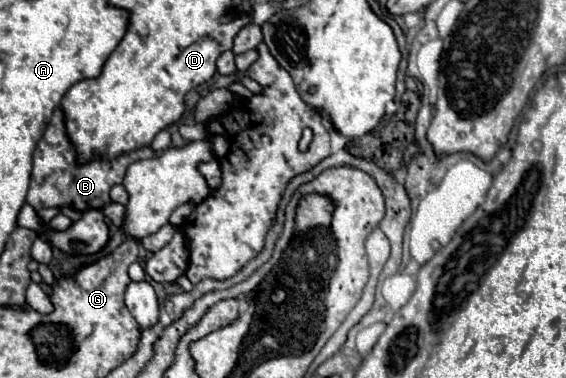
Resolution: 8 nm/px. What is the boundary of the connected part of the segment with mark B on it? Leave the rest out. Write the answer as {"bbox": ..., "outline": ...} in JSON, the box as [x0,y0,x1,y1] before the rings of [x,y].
{"bbox":[27,108,155,212],"outline":[[[57,108],[33,154],[33,174],[31,174],[31,186],[27,192],[27,204],[31,204],[35,210],[41,210],[47,206],[55,206],[55,208],[69,206],[81,212],[91,208],[103,208],[105,204],[111,202],[109,188],[123,182],[127,166],[131,162],[153,158],[153,156],[155,156],[155,150],[151,146],[141,146],[137,150],[119,154],[113,160],[89,160],[85,164],[79,164],[75,146],[71,144],[65,130],[65,114],[61,108]]]}

